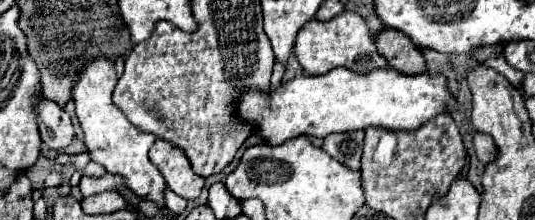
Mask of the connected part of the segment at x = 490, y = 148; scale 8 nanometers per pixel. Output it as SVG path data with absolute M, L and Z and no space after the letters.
M475 133L473 135L473 141L475 141L475 151L477 151L477 157L483 165L489 165L491 159L497 159L497 147L495 147L495 141L485 135L485 133Z

